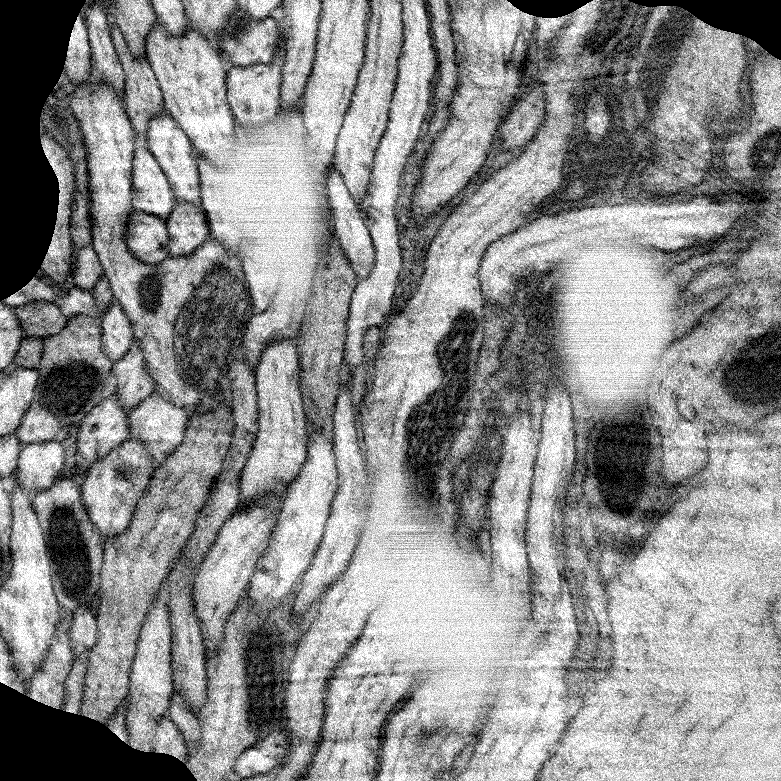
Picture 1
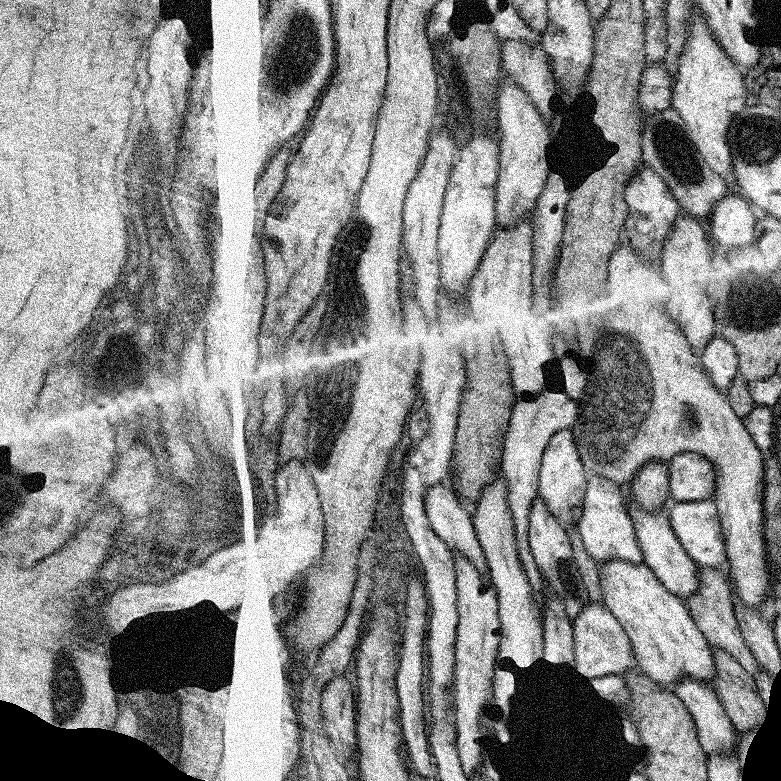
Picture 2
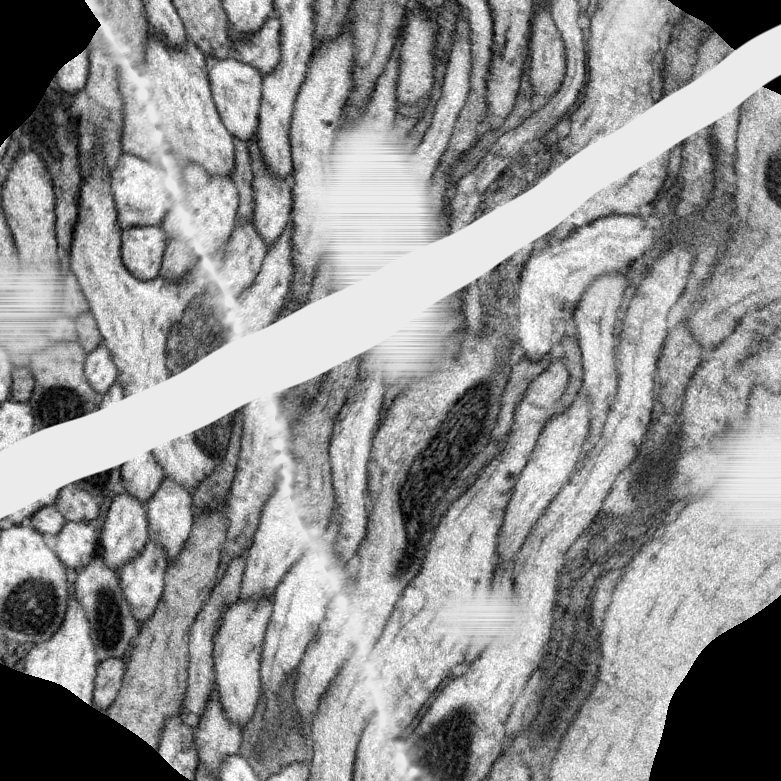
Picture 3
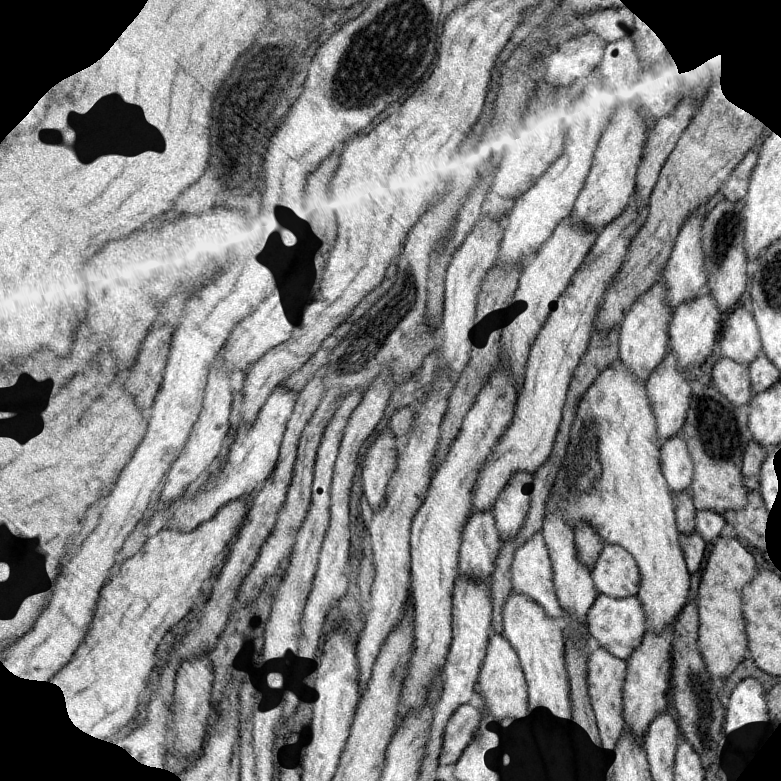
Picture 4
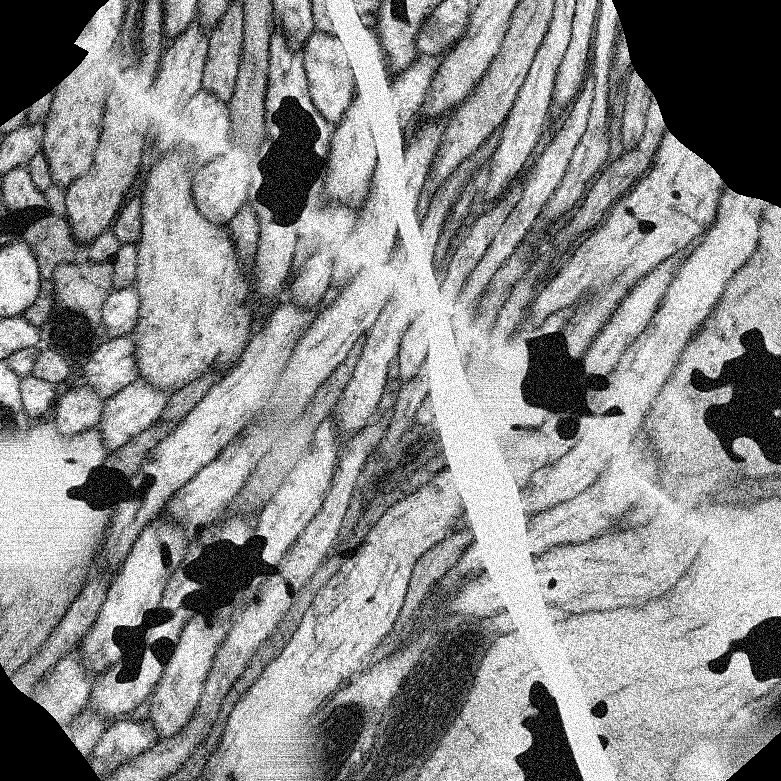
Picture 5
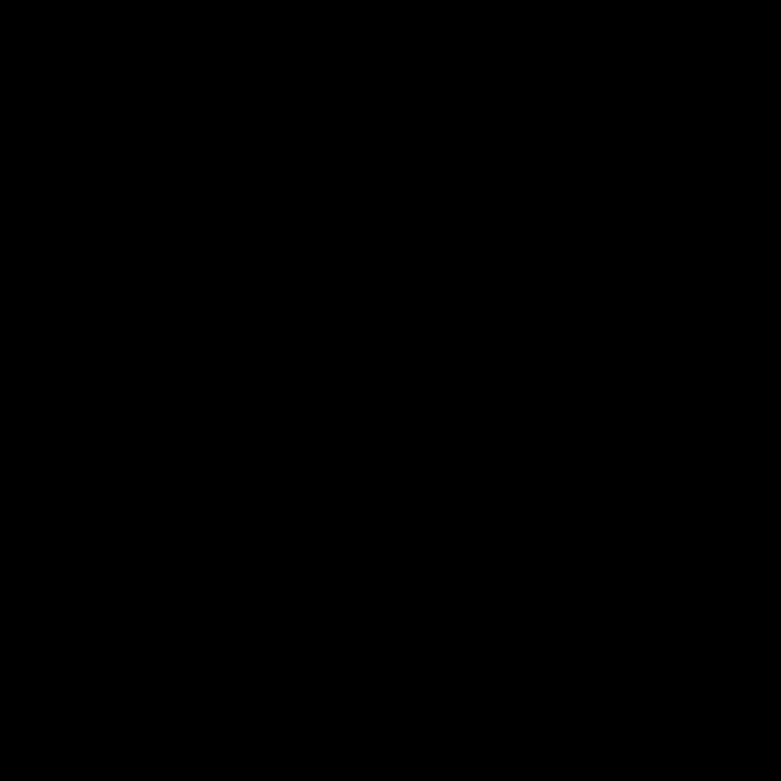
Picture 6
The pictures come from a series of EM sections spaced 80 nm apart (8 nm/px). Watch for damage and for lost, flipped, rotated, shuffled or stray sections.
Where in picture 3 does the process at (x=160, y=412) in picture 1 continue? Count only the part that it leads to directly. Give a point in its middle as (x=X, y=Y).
(x=168, y=512)

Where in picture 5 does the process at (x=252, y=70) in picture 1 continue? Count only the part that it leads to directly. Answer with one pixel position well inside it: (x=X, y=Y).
(x=328, y=68)

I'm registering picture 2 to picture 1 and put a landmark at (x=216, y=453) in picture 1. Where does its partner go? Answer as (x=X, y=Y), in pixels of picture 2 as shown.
(x=565, y=285)

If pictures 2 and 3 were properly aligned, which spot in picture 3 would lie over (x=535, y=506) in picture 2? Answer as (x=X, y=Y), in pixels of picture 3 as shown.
(x=275, y=224)

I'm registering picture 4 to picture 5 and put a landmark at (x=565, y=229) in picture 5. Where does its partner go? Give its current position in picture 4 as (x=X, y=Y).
(x=243, y=576)

